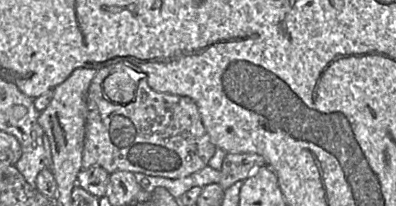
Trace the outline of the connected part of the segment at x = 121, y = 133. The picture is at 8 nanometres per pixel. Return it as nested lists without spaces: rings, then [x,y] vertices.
[[[125,63],[97,71],[86,96],[83,169],[100,166],[110,174],[129,171],[179,179],[206,167],[215,151],[190,98],[153,90],[143,72]]]

